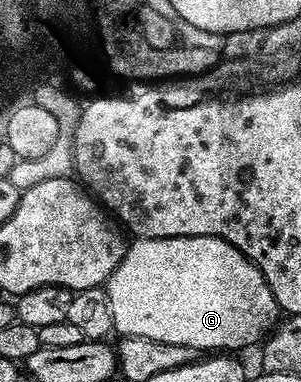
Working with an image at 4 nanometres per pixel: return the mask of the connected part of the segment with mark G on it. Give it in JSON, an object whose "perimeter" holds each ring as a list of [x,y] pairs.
{"perimeter":[[[176,236],[175,238],[140,238],[131,241],[119,266],[112,272],[104,289],[110,302],[113,329],[122,336],[148,336],[148,340],[164,340],[164,344],[184,344],[200,352],[238,352],[241,346],[261,343],[271,333],[272,327],[279,321],[278,301],[272,296],[264,276],[232,244],[216,236]]]}

